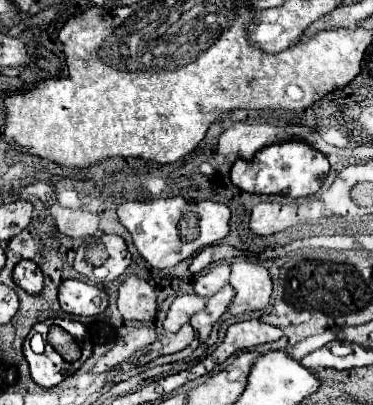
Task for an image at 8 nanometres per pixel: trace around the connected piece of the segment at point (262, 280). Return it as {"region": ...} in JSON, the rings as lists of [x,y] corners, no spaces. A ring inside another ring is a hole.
{"region":[[[242,259],[234,261],[228,281],[236,291],[228,307],[230,315],[244,315],[268,307],[272,295],[272,279],[266,267]]]}

